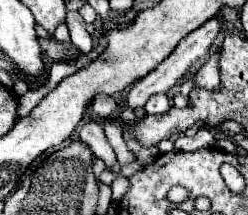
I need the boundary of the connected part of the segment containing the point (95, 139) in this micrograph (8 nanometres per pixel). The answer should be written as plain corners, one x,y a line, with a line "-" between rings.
87,122
81,126
81,132
79,132
79,140
85,142
95,156
103,158
103,162
107,164
107,168
115,166
117,164
117,158
115,158
115,152
113,148
109,146
105,134
103,134
103,128
101,124
97,122

